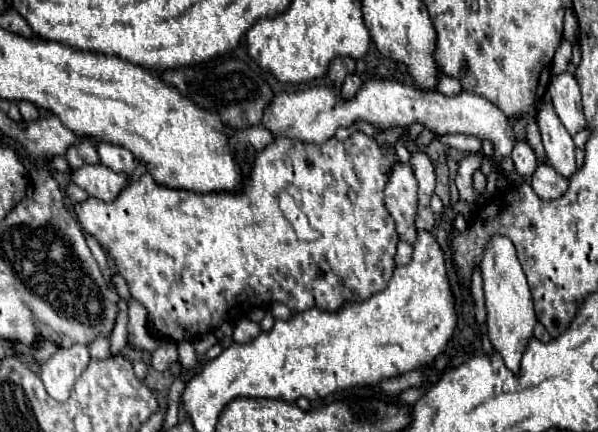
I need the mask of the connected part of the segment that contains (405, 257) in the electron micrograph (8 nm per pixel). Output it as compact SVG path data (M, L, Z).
M399 242L397 244L397 254L395 254L395 266L399 264L409 264L411 262L411 254L413 254L413 246L409 246L407 242Z

